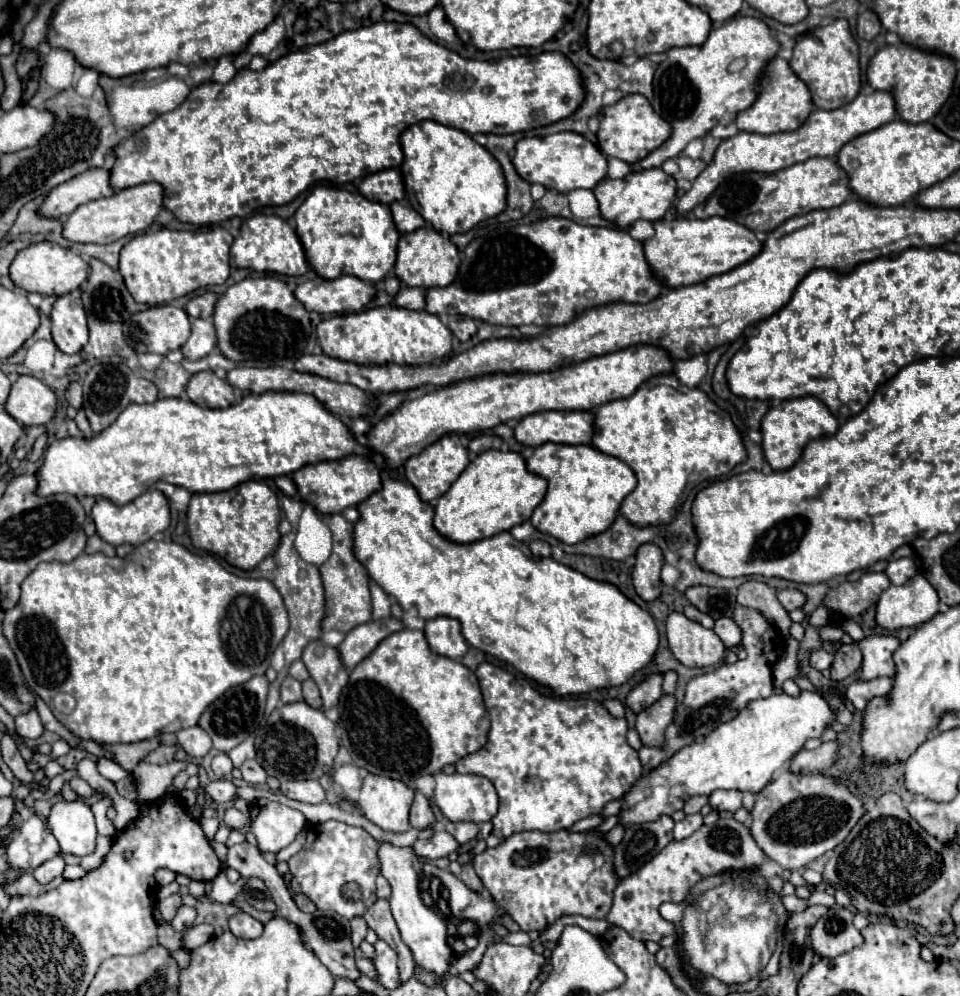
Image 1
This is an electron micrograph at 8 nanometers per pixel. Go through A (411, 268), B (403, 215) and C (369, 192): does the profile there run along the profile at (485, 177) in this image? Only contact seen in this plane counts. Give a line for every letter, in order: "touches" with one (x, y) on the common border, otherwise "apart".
A: touches (438, 231)
B: touches (415, 209)
C: touches (403, 182)

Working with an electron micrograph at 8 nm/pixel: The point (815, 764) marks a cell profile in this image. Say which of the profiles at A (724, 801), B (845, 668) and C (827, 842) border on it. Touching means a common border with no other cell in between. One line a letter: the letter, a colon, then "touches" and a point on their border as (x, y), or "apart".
A: apart
B: apart
C: touches (801, 772)

